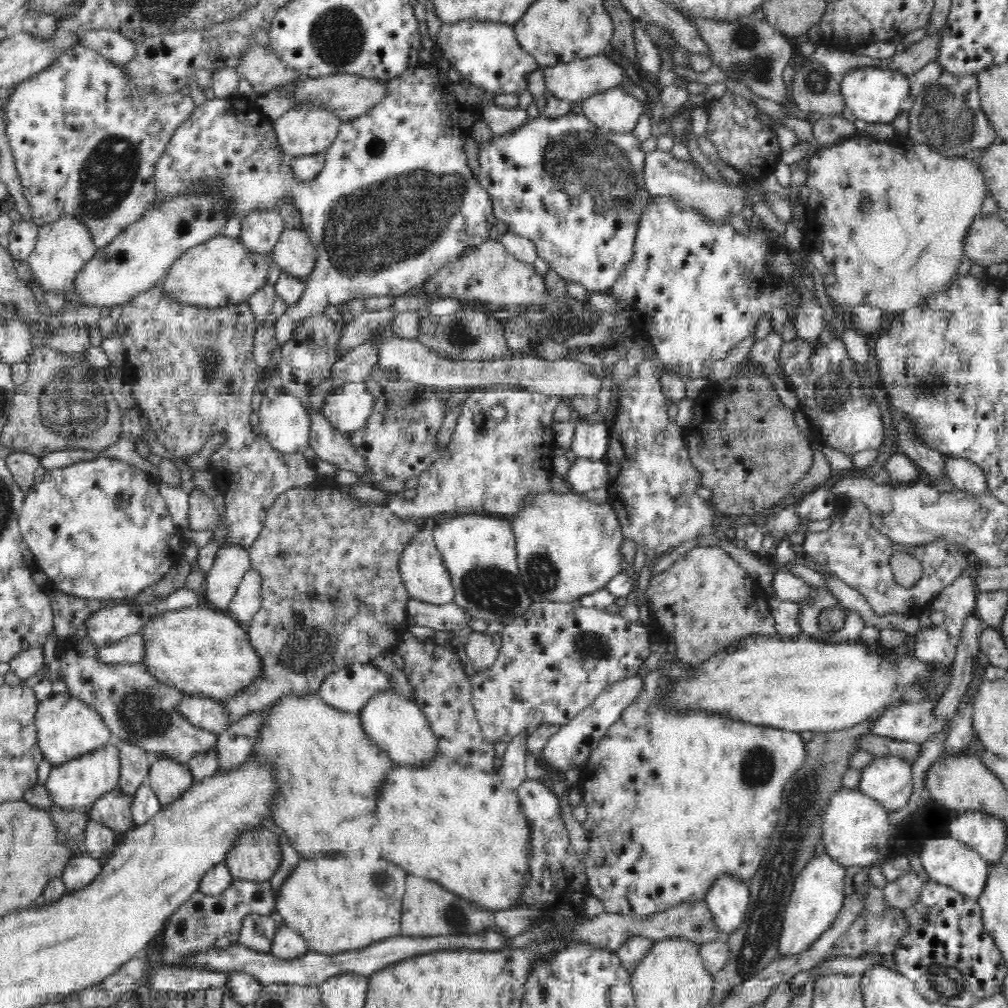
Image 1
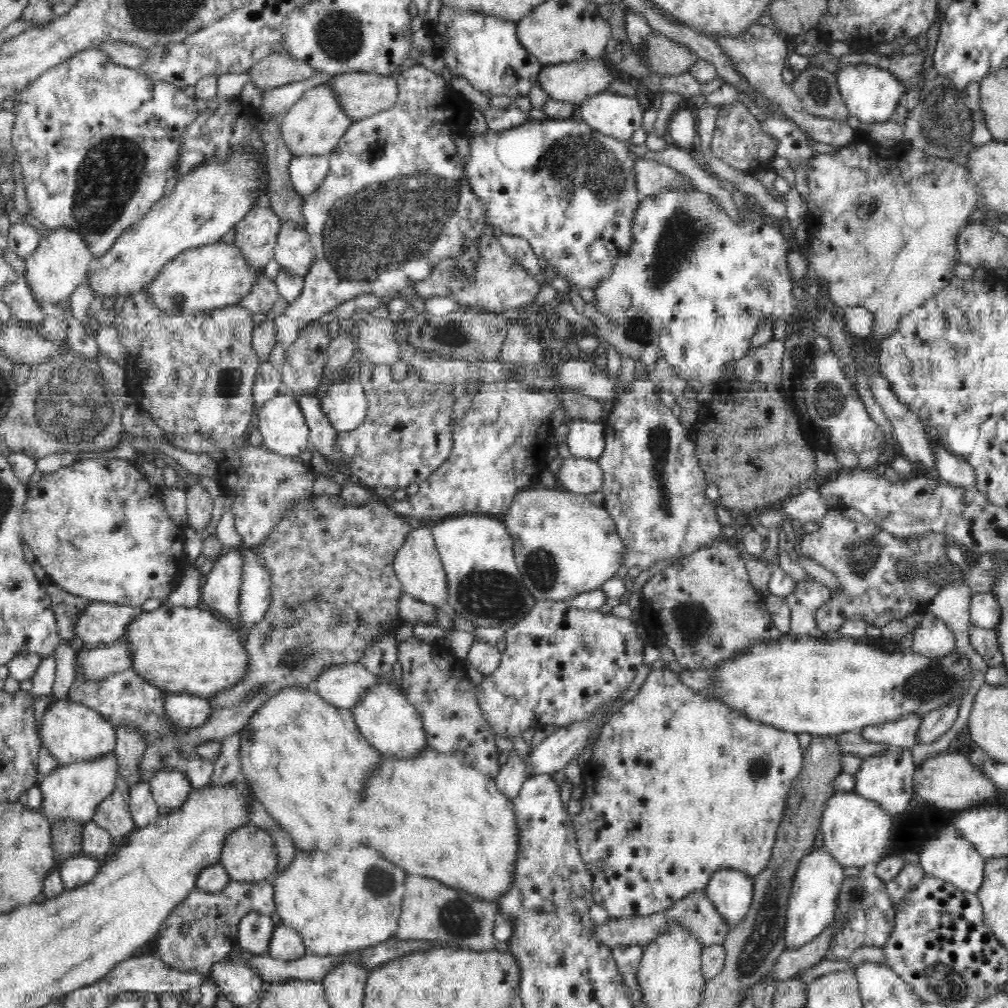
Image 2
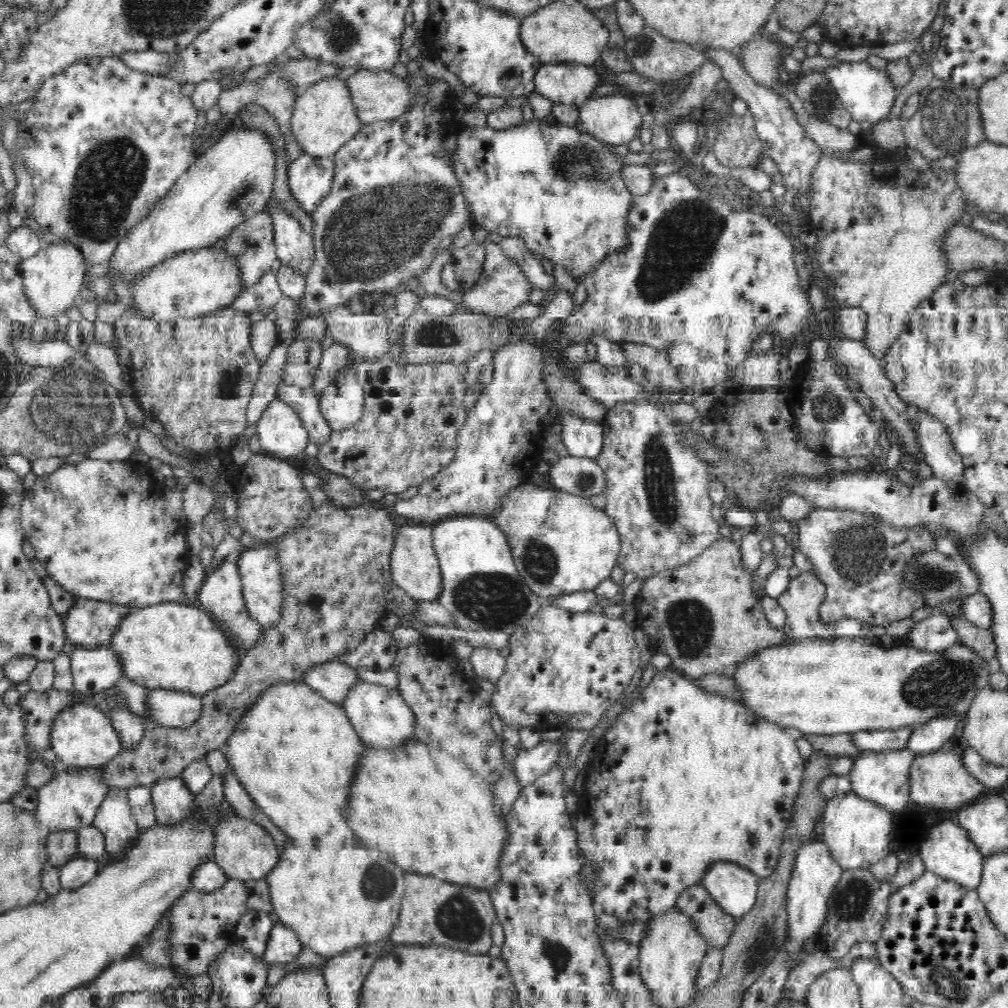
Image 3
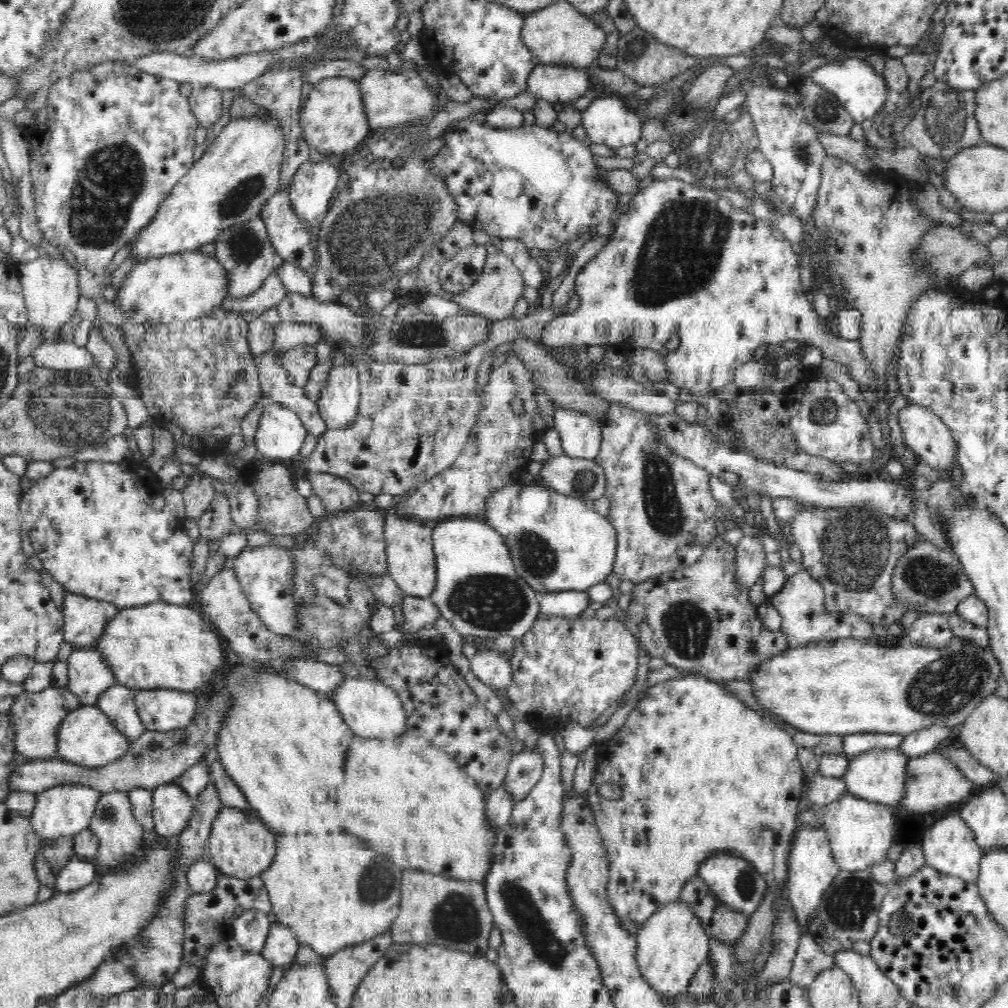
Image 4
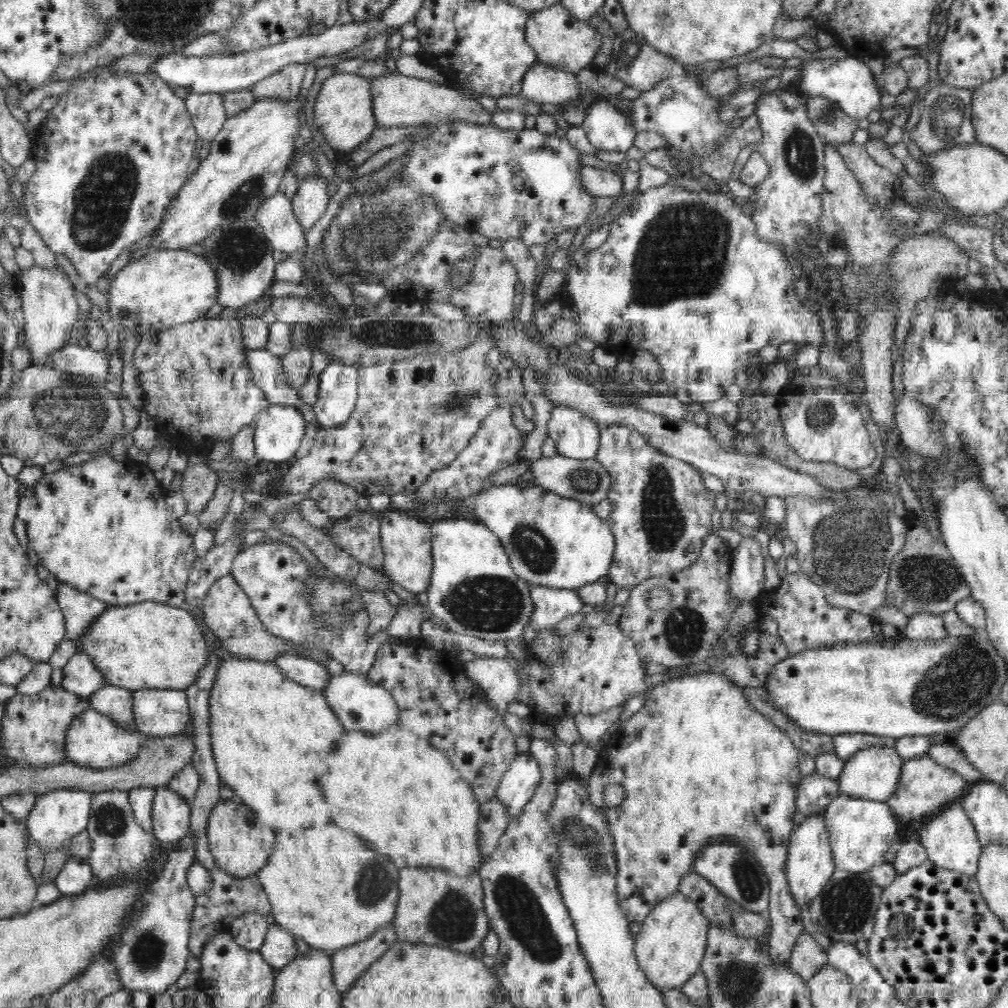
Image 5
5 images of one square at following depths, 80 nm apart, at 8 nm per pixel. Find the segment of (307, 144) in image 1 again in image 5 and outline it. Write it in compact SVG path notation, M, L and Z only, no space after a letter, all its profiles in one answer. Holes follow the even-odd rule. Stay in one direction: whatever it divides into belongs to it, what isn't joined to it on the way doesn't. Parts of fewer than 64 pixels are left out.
M335 72L326 78L317 93L314 104L314 122L322 131L329 146L336 152L345 154L370 136L377 128L372 103L372 83L370 79L352 73Z

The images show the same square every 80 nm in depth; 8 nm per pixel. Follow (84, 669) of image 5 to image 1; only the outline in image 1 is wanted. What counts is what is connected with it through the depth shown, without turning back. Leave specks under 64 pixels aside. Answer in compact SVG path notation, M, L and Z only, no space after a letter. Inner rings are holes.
M139 633L131 634L112 646L100 649L100 659L105 664L134 664L141 662L145 653L143 636Z

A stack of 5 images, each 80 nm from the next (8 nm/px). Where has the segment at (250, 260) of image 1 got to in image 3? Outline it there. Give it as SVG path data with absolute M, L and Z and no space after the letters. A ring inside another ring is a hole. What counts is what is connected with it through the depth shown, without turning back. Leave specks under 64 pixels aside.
M210 246L177 253L146 271L137 283L131 284L129 301L133 301L133 306L141 316L158 322L180 317L190 319L228 307L243 288L240 264L237 264L236 257L229 256L223 248Z

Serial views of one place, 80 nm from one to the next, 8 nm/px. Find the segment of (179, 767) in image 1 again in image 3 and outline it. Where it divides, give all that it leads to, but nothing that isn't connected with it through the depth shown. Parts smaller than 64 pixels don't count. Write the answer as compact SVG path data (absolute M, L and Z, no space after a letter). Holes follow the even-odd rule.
M178 776L155 781L151 795L157 824L178 824L194 805L194 793Z

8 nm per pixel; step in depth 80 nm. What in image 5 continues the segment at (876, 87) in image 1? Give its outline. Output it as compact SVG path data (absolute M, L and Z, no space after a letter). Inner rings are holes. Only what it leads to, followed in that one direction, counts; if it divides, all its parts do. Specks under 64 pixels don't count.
M856 57L828 58L826 60L814 60L812 58L812 60L806 60L797 78L800 79L800 85L793 89L805 94L805 99L816 98L816 96L829 98L832 102L836 102L853 119L860 121L862 118L866 118L872 110L876 110L880 106L880 92L878 92L878 88L874 84L872 70Z

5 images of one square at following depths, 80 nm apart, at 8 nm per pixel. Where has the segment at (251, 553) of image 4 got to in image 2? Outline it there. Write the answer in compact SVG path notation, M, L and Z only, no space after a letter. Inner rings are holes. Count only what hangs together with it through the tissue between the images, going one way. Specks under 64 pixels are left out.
M246 553L246 563L242 571L241 588L238 598L238 616L242 618L242 622L248 625L254 625L263 614L266 613L267 604L269 603L269 585L270 585L270 574L263 568L261 562L255 562Z

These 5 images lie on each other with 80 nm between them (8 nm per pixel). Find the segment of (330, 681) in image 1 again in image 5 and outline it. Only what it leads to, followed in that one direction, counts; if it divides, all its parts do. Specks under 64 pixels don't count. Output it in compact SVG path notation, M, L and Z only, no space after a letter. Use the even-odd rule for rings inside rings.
M296 654L278 655L274 663L294 683L322 690L330 683L330 672L320 662Z

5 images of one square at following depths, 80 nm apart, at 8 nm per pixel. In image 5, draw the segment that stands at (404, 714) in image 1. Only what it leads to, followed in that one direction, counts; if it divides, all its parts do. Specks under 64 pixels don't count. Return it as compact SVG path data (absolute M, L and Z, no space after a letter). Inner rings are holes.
M344 672L340 676L332 676L330 683L321 691L346 731L375 733L398 726L399 710L393 693L364 675Z

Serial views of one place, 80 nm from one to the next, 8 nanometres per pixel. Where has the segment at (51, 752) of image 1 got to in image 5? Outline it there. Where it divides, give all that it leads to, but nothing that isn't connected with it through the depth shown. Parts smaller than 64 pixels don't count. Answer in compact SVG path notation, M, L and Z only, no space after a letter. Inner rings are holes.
M86 708L86 712L79 713L70 722L70 728L66 730L66 758L72 763L84 768L100 769L126 764L128 760L134 760L138 756L138 748L142 746L144 734L134 729L120 727L116 721L102 713Z

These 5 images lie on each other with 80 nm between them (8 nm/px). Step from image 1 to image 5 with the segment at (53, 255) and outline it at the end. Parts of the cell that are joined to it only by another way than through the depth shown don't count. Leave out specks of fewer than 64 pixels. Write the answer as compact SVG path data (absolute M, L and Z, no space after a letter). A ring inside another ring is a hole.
M36 263L31 268L20 270L17 282L21 291L25 346L30 352L30 364L51 367L48 364L51 353L68 344L70 332L80 314L73 284L58 265L54 269L48 269L41 268Z

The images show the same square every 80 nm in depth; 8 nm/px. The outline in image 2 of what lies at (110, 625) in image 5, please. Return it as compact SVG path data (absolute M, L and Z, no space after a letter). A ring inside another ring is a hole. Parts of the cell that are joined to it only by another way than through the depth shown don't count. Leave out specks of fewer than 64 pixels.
M163 603L155 610L144 611L136 622L132 622L124 637L133 658L131 668L136 669L146 681L170 693L190 693L208 698L245 681L249 674L250 656L248 649L242 644L240 632L234 630L228 622L214 618L214 614L201 606L183 607Z

